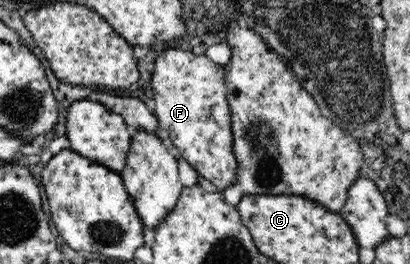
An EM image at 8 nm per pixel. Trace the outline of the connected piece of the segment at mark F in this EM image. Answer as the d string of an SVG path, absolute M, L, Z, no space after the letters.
M167 49L156 58L153 69L152 113L158 119L160 132L168 135L179 154L200 177L209 180L221 192L230 188L237 182L238 165L233 151L225 68L211 62L205 55Z

